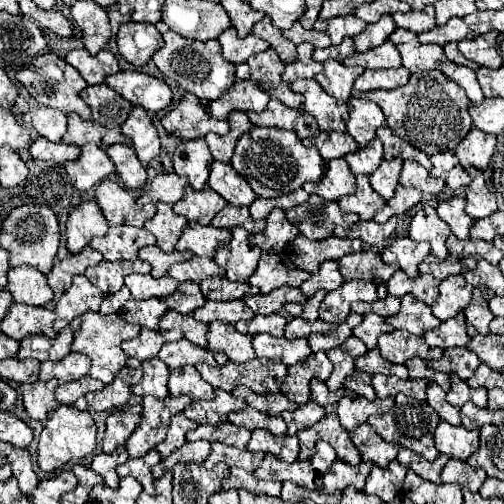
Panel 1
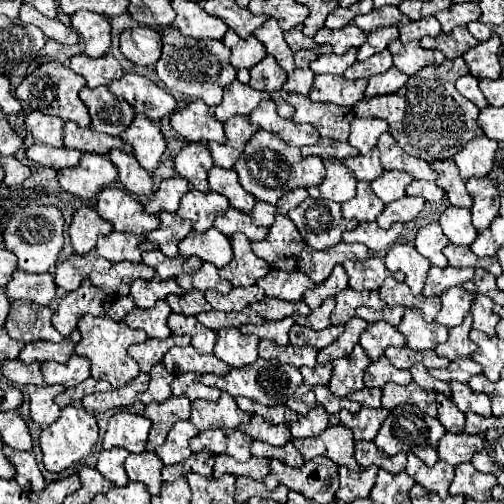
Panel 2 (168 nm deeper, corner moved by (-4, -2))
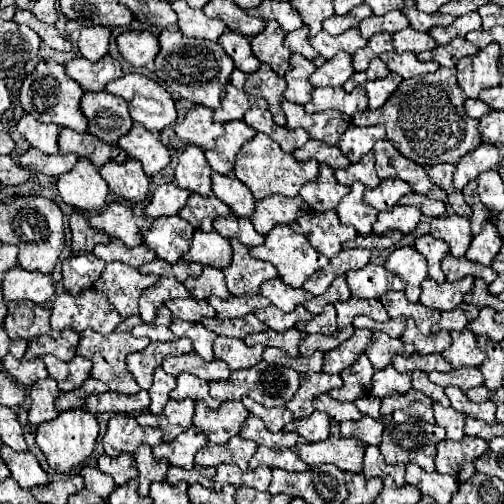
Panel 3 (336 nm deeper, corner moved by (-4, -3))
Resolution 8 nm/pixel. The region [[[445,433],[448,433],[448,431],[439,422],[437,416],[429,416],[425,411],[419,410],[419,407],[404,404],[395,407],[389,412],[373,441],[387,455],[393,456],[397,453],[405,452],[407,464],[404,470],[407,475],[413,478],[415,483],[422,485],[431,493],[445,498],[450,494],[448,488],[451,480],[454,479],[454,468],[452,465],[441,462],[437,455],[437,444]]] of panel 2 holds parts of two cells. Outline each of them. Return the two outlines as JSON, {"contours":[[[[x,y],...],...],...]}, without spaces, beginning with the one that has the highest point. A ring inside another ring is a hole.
{"contours":[[[[404,404],[389,412],[373,441],[387,455],[393,456],[400,452],[412,453],[417,455],[425,465],[433,466],[439,460],[437,444],[445,433],[448,433],[448,431],[439,422],[437,416],[429,416],[425,411],[419,410],[419,407]]],[[[406,453],[407,464],[404,469],[409,477],[413,478],[415,483],[422,485],[425,489],[435,493],[438,497],[445,498],[448,492],[451,480],[454,479],[454,468],[449,463],[437,460],[433,466],[427,466],[417,455]]]]}

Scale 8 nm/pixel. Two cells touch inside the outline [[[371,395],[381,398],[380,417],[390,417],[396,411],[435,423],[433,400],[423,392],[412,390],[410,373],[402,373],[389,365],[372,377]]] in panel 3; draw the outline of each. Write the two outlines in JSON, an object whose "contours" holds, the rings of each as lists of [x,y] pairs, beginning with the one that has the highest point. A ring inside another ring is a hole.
{"contours":[[[[389,365],[378,370],[372,377],[371,395],[385,398],[391,395],[406,395],[412,389],[410,373],[402,373]]],[[[410,389],[406,395],[391,395],[382,398],[380,417],[390,417],[396,411],[402,411],[409,416],[422,418],[427,423],[435,423],[433,415],[434,402],[423,392]]]]}

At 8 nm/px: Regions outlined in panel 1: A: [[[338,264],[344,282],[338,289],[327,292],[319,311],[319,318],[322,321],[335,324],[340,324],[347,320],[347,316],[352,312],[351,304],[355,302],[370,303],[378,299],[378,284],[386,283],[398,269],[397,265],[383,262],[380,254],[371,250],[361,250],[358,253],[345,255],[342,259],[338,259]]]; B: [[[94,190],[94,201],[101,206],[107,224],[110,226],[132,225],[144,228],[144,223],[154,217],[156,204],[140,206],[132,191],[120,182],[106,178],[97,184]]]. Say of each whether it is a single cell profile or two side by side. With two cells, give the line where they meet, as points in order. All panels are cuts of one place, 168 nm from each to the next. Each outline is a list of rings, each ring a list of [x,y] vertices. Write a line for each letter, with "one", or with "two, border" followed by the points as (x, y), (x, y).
A: two, border (344, 281), (356, 278), (373, 280), (377, 284)
B: one

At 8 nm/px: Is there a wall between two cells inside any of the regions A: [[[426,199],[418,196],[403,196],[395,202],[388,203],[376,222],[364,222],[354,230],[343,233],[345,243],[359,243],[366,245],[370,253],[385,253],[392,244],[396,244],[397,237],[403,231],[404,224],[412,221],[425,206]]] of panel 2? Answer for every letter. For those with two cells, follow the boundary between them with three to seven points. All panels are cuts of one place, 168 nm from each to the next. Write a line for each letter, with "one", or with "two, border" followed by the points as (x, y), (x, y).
A: two, border (375, 222), (383, 228), (397, 221), (403, 224)

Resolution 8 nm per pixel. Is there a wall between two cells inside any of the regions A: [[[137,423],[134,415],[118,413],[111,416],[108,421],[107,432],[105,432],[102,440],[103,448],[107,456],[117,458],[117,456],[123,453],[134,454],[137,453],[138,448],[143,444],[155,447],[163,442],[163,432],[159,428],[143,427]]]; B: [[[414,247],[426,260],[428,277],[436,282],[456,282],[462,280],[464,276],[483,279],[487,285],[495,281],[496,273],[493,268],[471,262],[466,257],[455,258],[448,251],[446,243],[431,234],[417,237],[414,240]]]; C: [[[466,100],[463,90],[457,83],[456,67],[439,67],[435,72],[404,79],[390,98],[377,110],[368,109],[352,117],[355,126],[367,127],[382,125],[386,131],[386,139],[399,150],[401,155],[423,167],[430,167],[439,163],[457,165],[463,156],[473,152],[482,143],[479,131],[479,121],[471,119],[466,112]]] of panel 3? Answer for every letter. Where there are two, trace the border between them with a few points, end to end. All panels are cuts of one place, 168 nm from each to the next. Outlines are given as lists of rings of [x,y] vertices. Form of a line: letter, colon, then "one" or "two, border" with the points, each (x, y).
A: one
B: two, border (449, 253), (441, 260), (440, 264), (446, 280)
C: one

